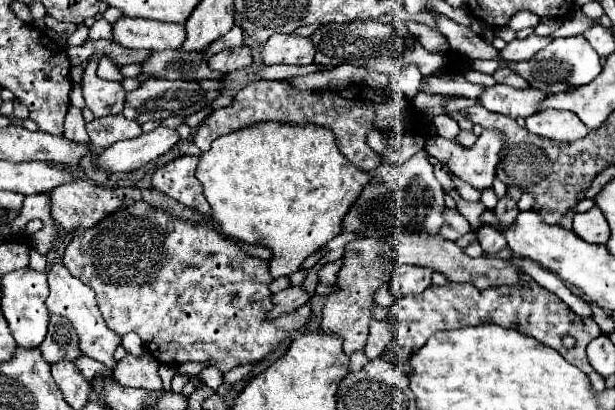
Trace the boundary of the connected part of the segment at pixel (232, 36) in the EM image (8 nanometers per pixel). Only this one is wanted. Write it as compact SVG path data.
M233 26L233 28L227 32L225 38L221 38L219 42L211 44L211 48L207 48L205 56L211 58L213 54L219 54L219 52L223 52L223 50L231 50L231 48L237 48L237 46L243 46L243 44L245 44L245 40L243 40L243 30L241 30L239 26Z

